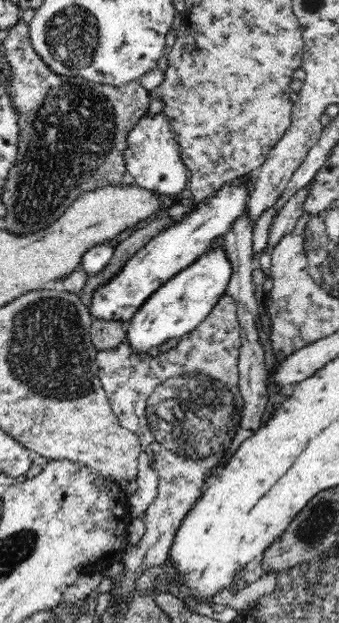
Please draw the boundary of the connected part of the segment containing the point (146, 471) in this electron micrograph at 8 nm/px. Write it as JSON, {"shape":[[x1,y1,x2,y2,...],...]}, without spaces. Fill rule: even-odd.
{"shape":[[141,451,138,455,138,475,136,476,138,490,127,498,131,517,141,517,157,496,158,474,154,468,148,465,149,461,149,457,144,451]]}

